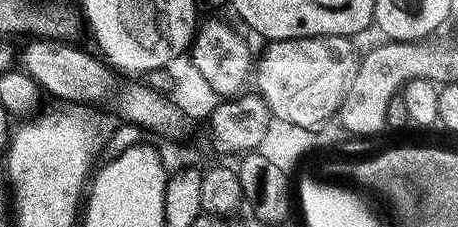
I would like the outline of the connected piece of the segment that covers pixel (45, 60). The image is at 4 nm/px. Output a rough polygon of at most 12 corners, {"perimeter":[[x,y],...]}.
{"perimeter":[[31,38],[21,70],[63,104],[114,96],[116,75],[79,44]]}

